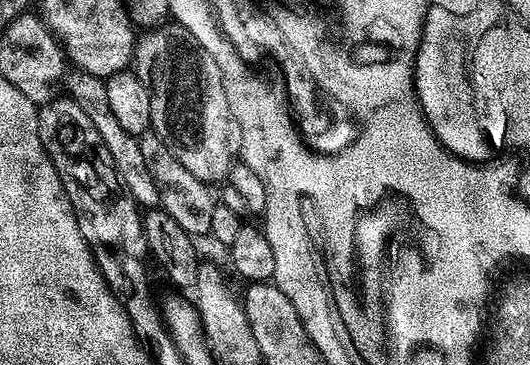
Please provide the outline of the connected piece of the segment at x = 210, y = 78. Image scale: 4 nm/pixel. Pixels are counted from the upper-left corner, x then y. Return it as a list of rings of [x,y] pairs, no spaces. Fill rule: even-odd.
[[[166,20],[160,26],[138,33],[133,47],[132,69],[149,85],[151,129],[175,152],[175,160],[206,184],[224,183],[241,152],[239,120],[227,104],[223,76],[215,56],[178,22]]]

